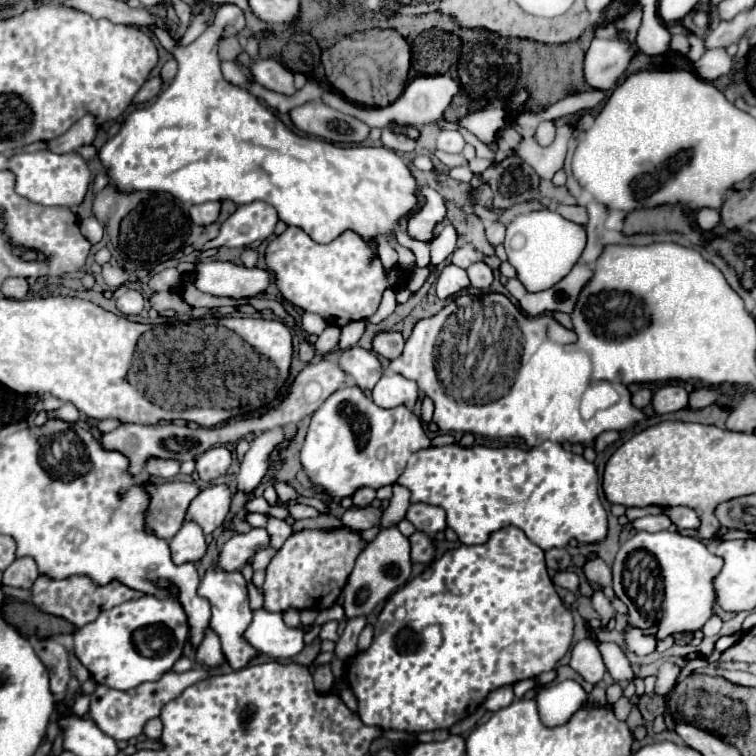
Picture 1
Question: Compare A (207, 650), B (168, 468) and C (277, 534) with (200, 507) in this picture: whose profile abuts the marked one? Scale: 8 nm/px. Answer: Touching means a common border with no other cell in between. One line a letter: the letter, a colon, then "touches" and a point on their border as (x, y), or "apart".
A: apart
B: apart
C: apart

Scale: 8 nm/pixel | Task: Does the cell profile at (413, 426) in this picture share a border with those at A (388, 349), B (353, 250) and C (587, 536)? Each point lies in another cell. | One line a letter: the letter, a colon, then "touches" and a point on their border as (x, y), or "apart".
A: apart
B: apart
C: touches (409, 458)

